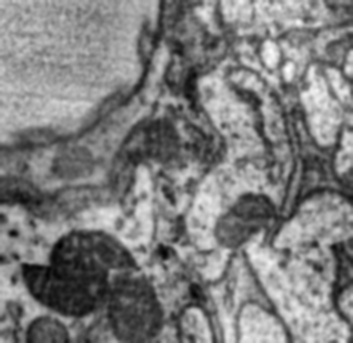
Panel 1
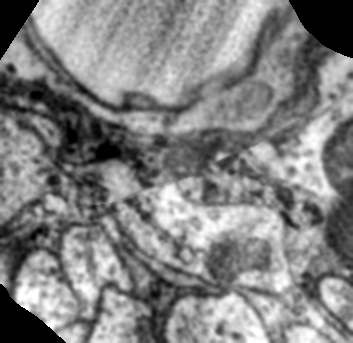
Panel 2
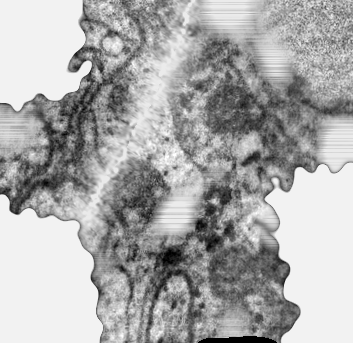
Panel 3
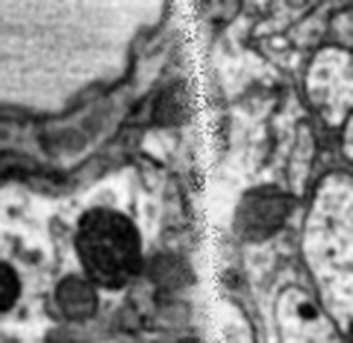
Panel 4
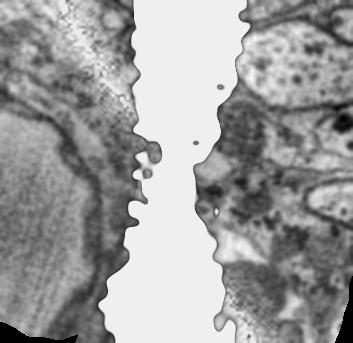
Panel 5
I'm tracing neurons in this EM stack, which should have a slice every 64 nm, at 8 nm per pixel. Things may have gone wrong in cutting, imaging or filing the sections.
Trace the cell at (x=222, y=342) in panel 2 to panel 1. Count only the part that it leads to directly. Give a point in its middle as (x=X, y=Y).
(x=292, y=256)

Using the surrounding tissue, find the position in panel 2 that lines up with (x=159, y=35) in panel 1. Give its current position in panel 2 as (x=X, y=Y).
(x=101, y=100)

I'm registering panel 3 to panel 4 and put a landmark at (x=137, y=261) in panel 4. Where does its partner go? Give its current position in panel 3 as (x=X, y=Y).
(x=264, y=260)

